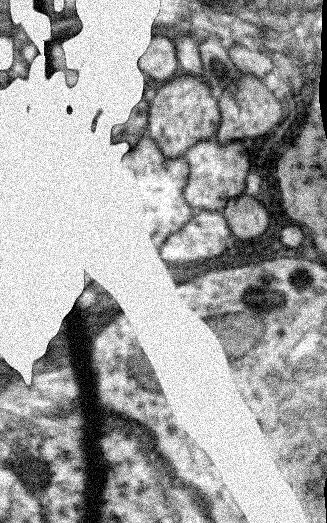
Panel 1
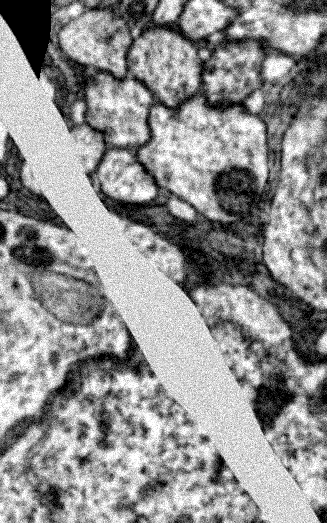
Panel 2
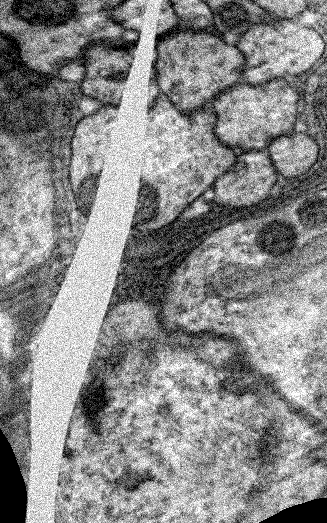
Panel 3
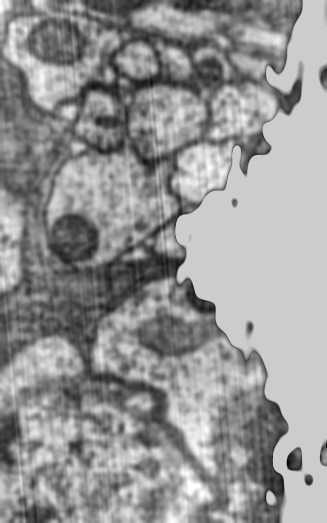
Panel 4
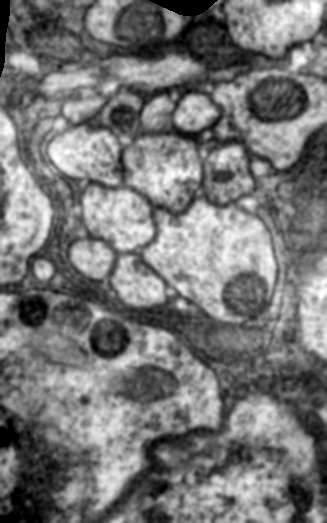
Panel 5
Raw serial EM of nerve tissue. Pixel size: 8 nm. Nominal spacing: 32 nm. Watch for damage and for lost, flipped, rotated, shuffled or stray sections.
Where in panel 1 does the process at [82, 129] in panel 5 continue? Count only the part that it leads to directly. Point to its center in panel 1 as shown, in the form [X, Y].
[249, 108]

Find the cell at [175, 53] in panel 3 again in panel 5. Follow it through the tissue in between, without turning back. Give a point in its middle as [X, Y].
[166, 168]

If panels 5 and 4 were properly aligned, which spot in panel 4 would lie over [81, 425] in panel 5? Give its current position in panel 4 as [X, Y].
[228, 381]

